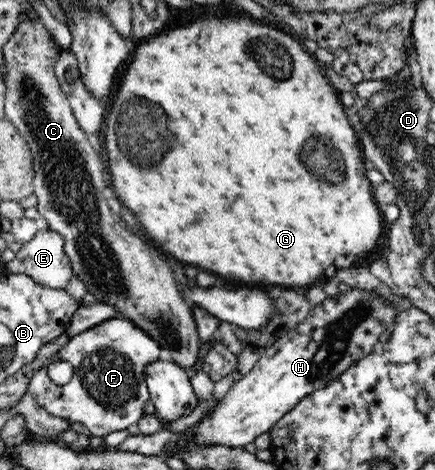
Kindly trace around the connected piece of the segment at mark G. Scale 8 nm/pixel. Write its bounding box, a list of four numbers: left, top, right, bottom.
[105,16,385,291]

